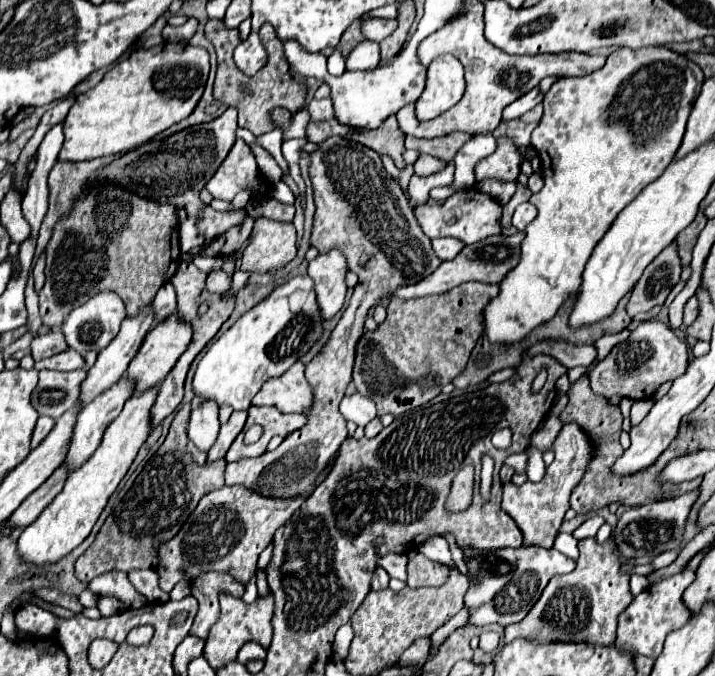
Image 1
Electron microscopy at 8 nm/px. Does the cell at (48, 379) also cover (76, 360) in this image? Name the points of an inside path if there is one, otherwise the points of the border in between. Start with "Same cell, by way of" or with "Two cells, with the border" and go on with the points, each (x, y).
Two cells, with the border (38, 371), (47, 369), (66, 372), (78, 370), (81, 368), (86, 369)

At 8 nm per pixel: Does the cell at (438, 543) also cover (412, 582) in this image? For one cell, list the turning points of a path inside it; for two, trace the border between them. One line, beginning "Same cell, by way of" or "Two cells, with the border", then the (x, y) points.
Two cells, with the border (418, 551), (421, 554), (424, 554), (428, 559), (440, 562), (441, 564), (447, 565), (451, 568)

